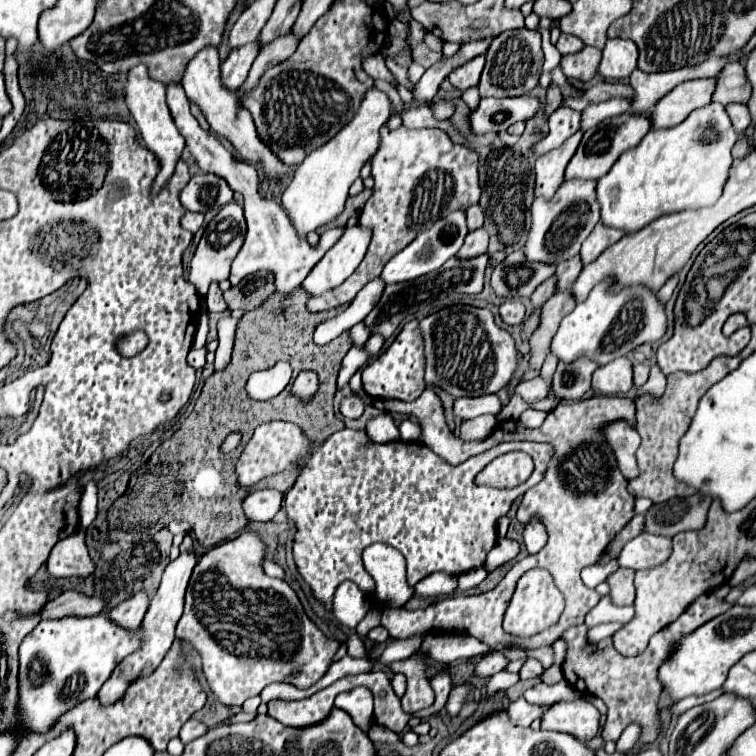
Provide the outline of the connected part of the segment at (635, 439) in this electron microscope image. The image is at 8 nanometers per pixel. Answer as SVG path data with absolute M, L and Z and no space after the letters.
M612 421L608 425L604 425L600 429L604 441L610 445L616 461L618 461L618 469L622 471L622 475L626 479L632 479L638 475L638 465L636 465L636 449L640 445L640 437L638 431L626 421Z

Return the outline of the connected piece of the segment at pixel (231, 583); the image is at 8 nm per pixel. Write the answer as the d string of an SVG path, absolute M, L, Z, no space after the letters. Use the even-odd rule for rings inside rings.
M248 529L234 541L226 541L206 551L190 577L184 615L176 627L176 637L188 641L200 653L202 671L212 693L226 705L242 705L248 697L258 695L272 681L286 681L298 689L312 687L326 675L340 647L340 641L328 639L306 615L296 591L286 581L266 577L266 573L262 573L262 561L268 555L266 549L268 545L262 541L260 533ZM292 671L298 675L294 677Z

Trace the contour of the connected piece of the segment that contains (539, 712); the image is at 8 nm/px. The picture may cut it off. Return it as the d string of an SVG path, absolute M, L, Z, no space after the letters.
M520 697L518 701L510 703L508 713L510 713L512 723L528 727L534 719L540 719L548 709L550 709L550 705L530 705L524 697Z

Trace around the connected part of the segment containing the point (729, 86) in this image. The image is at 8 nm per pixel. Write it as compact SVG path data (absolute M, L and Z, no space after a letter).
M730 61L730 65L724 65L722 73L718 73L716 89L714 89L714 101L728 105L732 101L746 103L750 97L750 83L744 73L744 65L738 65L738 61Z

